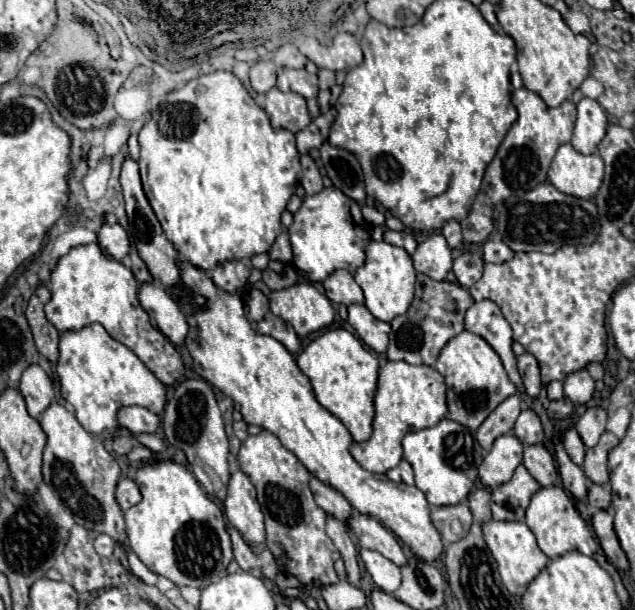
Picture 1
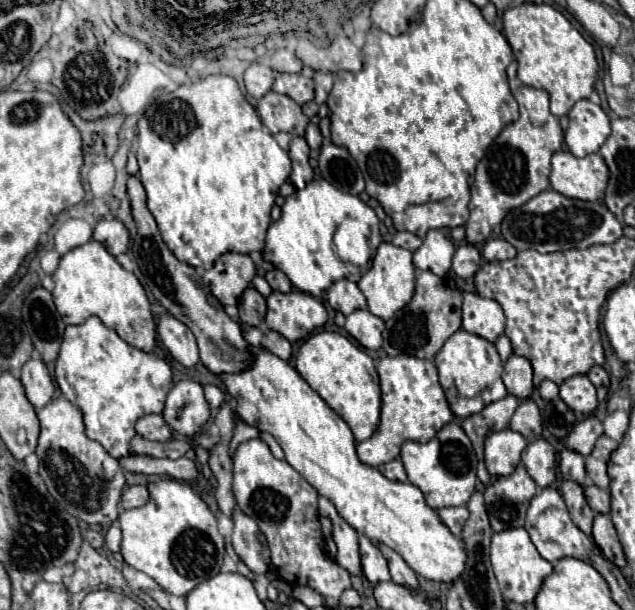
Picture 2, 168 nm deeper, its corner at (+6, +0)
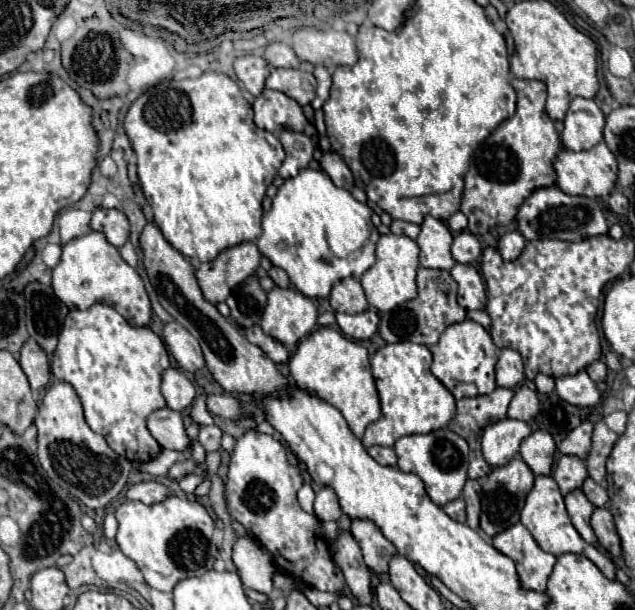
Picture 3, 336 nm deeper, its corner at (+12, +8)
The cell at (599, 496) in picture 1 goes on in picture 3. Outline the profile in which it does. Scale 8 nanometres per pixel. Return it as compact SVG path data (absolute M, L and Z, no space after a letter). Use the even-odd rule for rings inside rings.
M588 478L582 486L582 492L586 494L586 498L596 506L596 508L602 508L602 506L608 506L608 492L596 484L592 478Z

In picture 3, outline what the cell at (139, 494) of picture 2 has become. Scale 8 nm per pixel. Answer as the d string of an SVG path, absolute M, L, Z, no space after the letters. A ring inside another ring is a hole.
M154 480L132 484L126 492L128 500L138 500L138 502L144 502L144 504L156 504L156 502L162 502L164 498L168 498L168 496L172 496L172 490L166 488L160 482L154 482Z

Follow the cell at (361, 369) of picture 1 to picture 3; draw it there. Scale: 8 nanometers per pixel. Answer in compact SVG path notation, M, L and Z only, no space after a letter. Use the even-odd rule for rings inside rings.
M316 328L308 338L304 338L300 344L298 344L298 350L294 352L294 356L290 358L290 376L294 380L294 384L328 402L330 406L334 406L336 410L342 412L342 416L346 418L350 430L354 432L356 438L362 438L364 436L364 430L370 422L378 420L380 418L380 400L378 400L378 392L376 392L376 386L374 386L374 378L372 378L372 372L370 372L370 362L368 362L368 350L364 346L360 346L358 342L346 338L344 334L332 330L332 328Z

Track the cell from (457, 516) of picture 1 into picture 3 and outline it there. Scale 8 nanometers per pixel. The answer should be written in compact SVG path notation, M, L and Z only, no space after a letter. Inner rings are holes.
M456 498L452 502L448 502L444 506L444 512L454 518L456 522L466 522L466 506L464 506L464 500L462 498Z

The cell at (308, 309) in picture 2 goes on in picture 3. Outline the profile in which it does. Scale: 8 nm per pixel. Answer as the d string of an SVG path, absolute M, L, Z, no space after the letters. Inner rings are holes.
M274 286L262 316L262 330L284 346L298 344L316 326L318 310L314 302L294 288Z

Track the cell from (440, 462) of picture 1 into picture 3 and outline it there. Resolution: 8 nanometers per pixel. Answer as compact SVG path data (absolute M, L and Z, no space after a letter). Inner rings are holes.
M440 428L430 434L412 434L402 436L396 440L394 450L398 454L398 468L402 472L412 472L422 478L426 484L426 492L430 500L438 506L444 506L452 500L456 500L462 494L464 482L466 482L466 470L468 470L468 444L464 438L456 436L448 428Z

